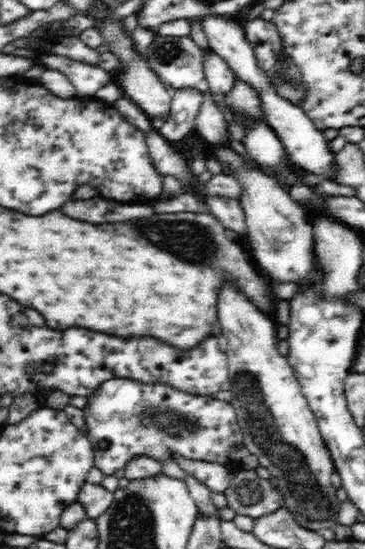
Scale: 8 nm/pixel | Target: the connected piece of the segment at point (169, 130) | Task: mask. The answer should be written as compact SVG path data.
M192 87L172 92L169 117L158 132L173 144L181 141L189 131L194 131L196 117L203 103L203 94Z

